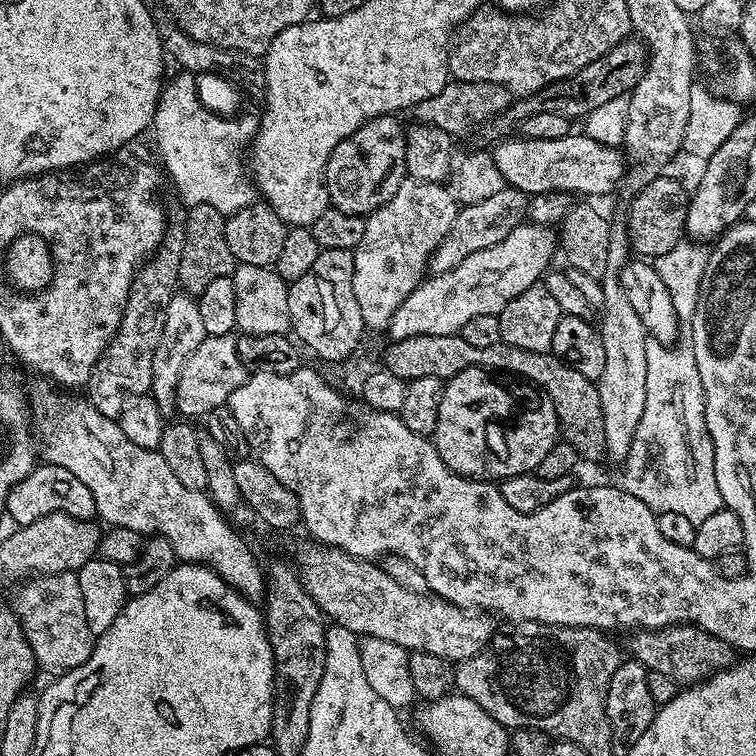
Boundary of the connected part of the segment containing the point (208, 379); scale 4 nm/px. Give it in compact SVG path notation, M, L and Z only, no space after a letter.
M205 336L202 346L191 352L182 366L176 391L176 412L181 417L207 417L216 408L223 408L228 401L237 395L244 384L246 369L242 358L238 358L236 336Z

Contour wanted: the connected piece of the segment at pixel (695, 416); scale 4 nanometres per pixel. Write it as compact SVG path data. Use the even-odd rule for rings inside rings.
M653 338L646 342L646 406L642 409L642 422L638 422L638 430L634 430L634 442L630 442L630 454L622 461L622 468L623 488L657 514L682 514L697 525L725 507L714 474L714 442L706 430L702 378L698 378L698 366L691 351L679 352L676 346Z

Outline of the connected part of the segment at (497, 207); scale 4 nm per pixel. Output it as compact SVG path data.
M506 186L491 198L482 198L482 202L463 205L456 213L454 226L446 230L446 238L442 238L440 245L432 252L428 262L428 272L435 274L454 270L454 266L458 266L458 262L462 262L465 258L470 258L470 254L502 242L506 234L514 231L519 224L525 223L528 202L529 197L525 193Z

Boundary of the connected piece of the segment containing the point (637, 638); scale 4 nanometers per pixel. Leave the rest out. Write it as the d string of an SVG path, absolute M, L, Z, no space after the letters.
M672 624L668 628L649 628L631 633L628 648L631 659L637 660L649 672L670 674L677 685L691 686L706 680L723 668L728 668L738 659L737 649L730 647L722 638L699 628L697 624Z

